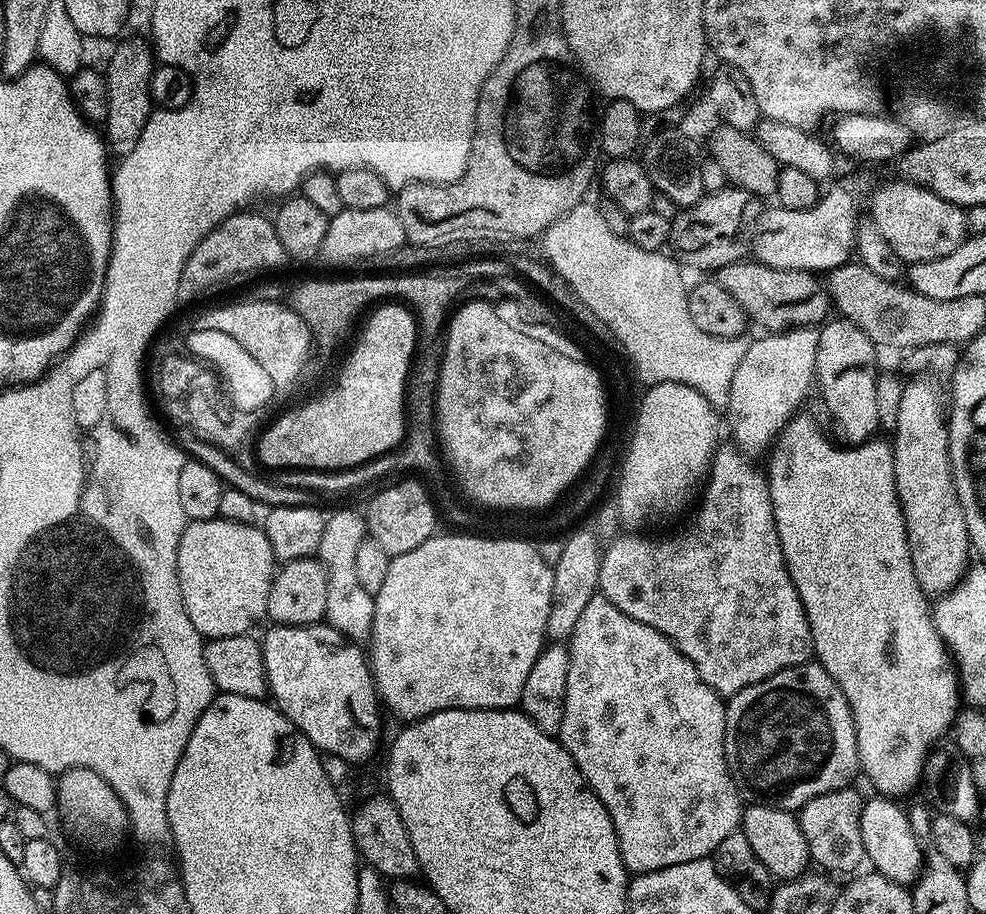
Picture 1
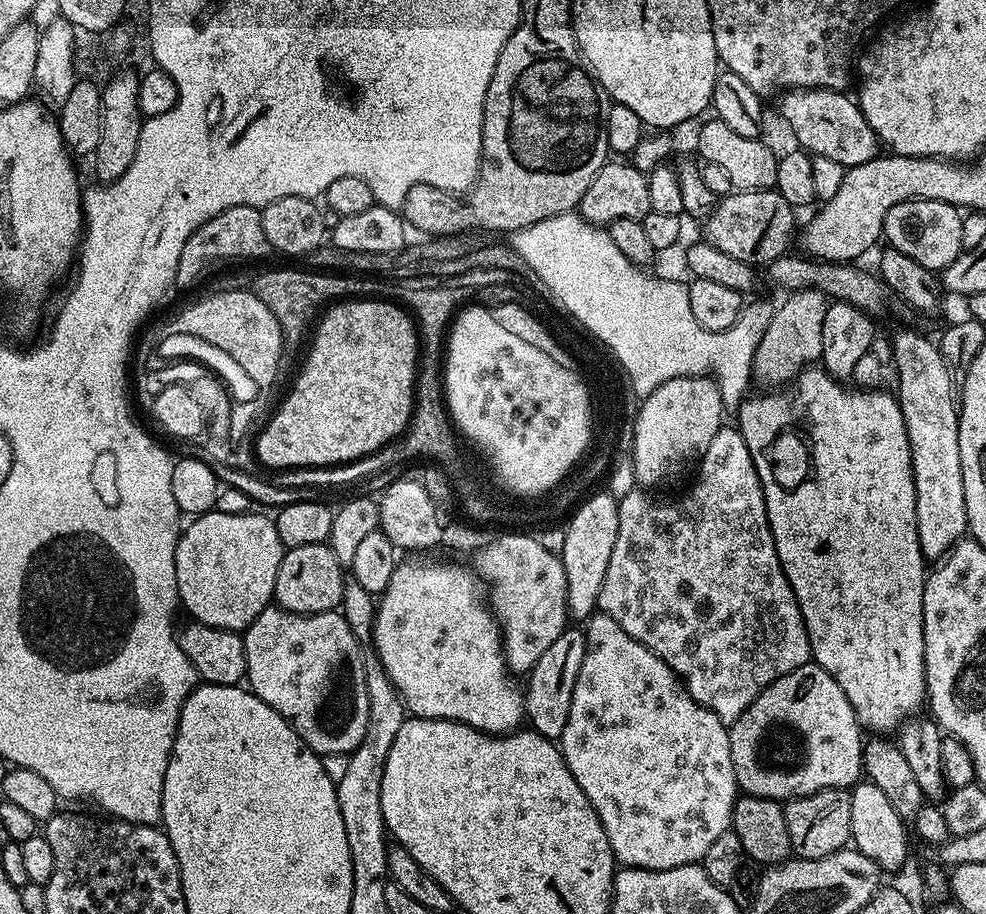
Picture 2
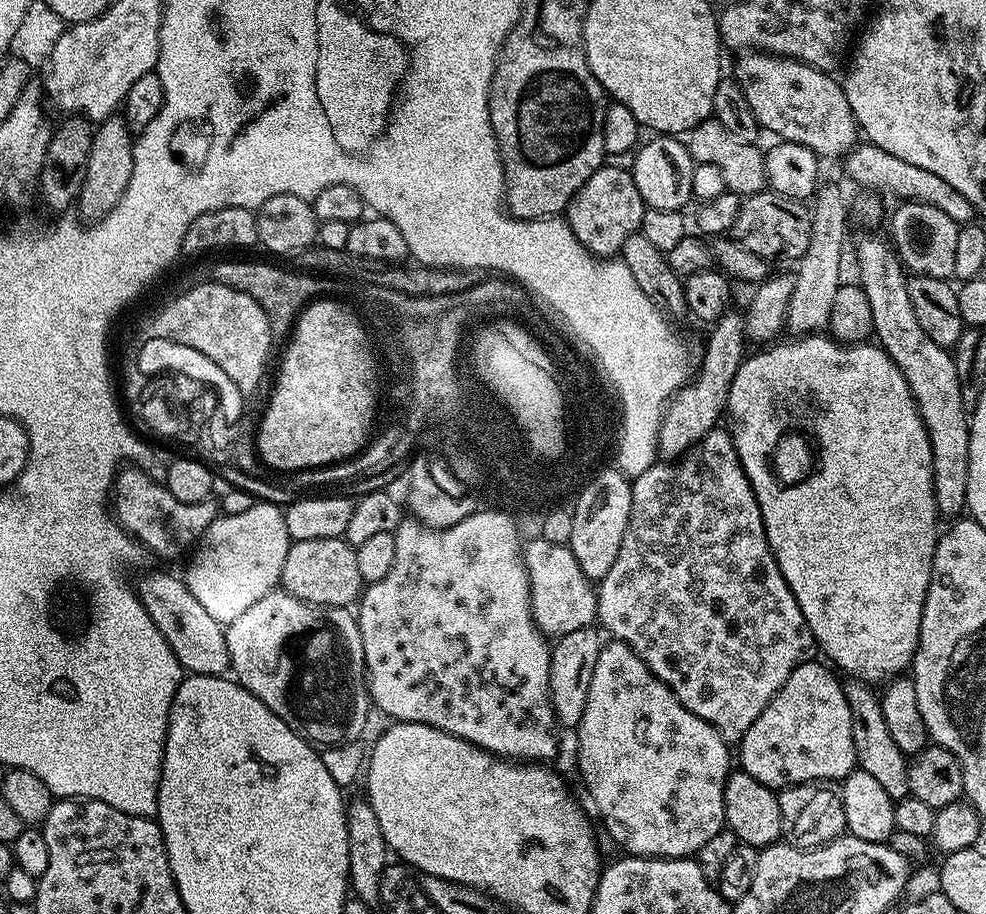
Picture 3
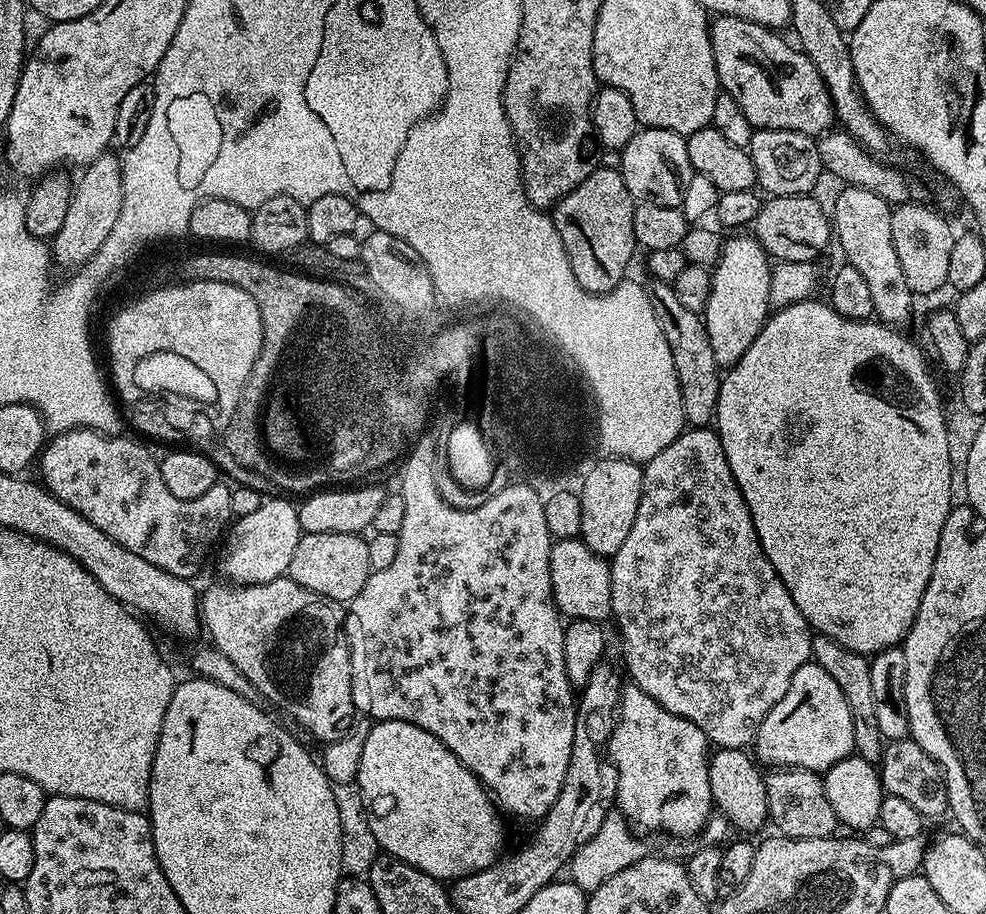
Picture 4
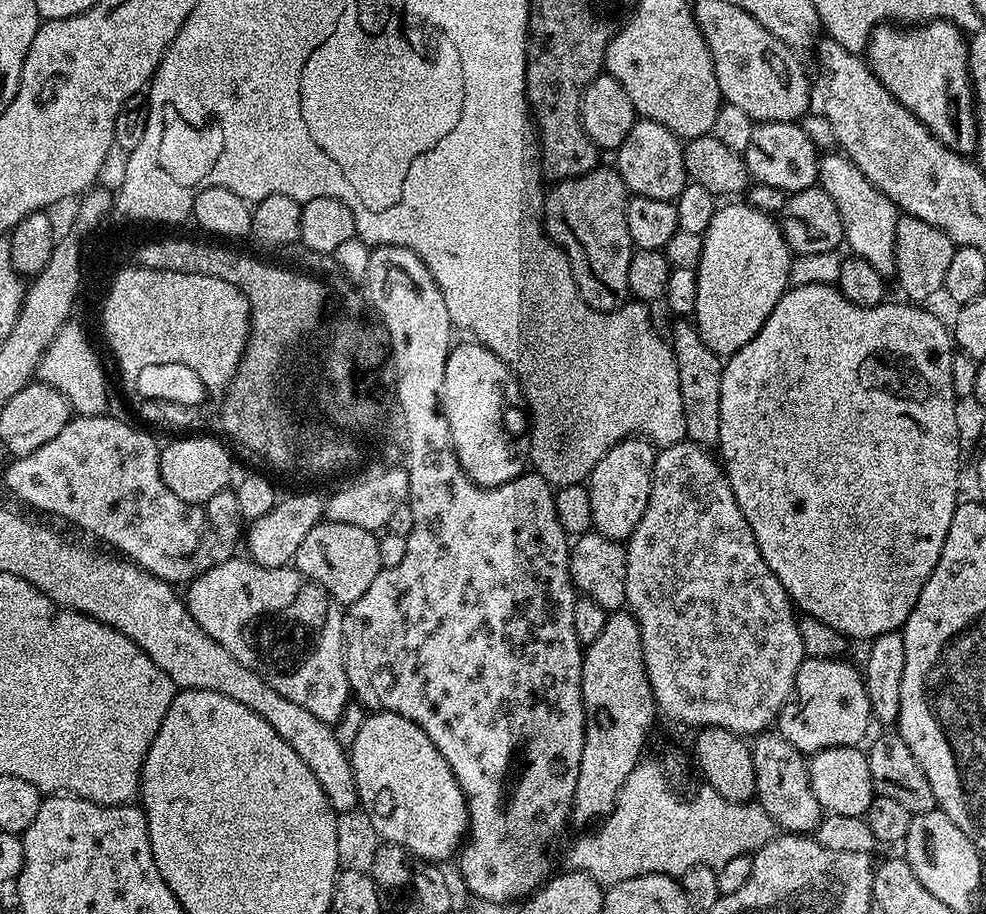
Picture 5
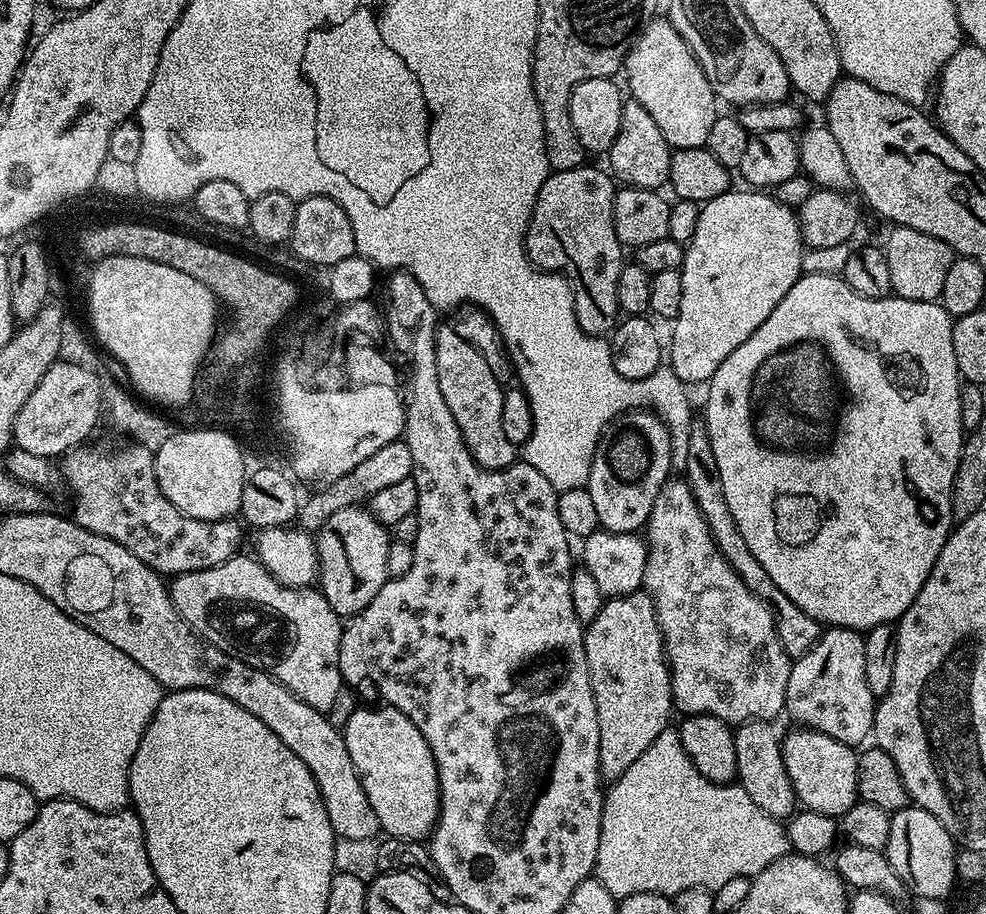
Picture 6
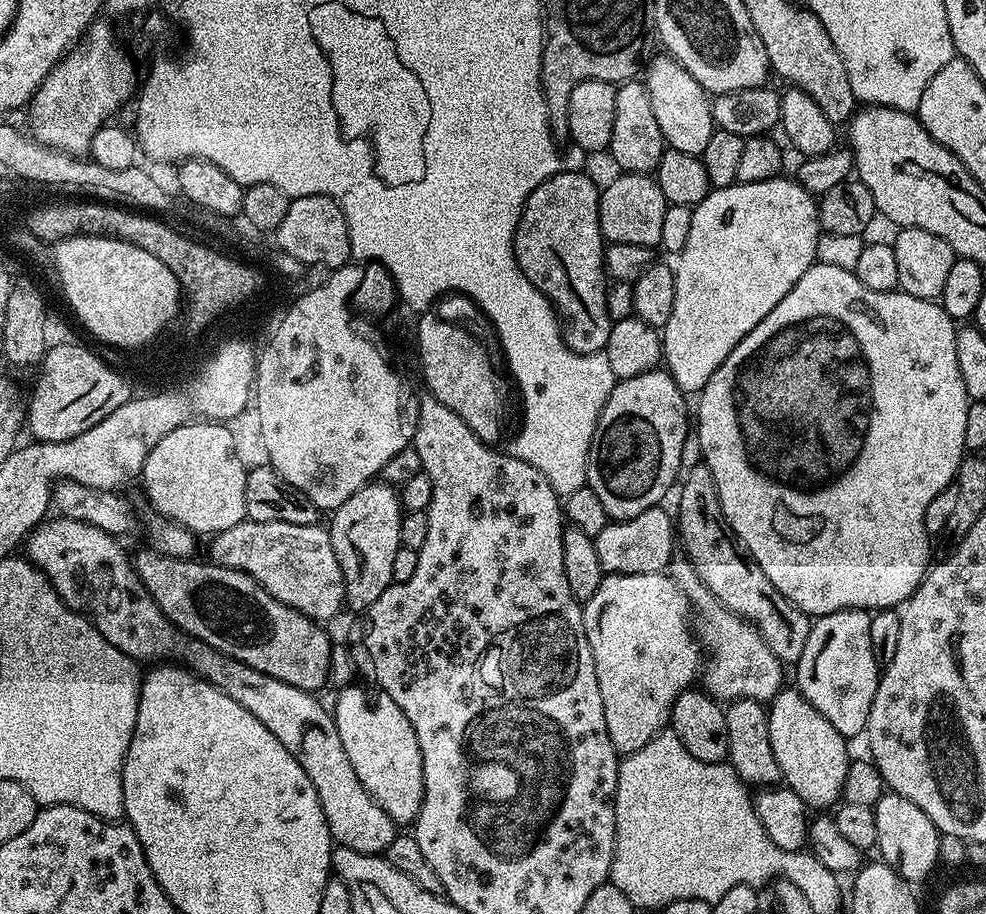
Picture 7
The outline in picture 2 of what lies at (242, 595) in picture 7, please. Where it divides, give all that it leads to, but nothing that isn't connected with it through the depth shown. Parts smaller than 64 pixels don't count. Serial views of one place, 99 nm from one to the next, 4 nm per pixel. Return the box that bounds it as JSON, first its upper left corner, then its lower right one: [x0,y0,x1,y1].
[242,606,368,755]

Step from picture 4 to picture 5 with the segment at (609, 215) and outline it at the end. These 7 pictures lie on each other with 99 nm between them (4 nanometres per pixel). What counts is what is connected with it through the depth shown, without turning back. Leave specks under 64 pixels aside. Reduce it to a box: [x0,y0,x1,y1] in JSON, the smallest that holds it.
[542,166,634,312]

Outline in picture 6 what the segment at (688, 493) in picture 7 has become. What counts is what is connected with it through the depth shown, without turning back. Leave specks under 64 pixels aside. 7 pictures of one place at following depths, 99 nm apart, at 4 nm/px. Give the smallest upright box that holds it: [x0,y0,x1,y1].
[682,419,822,658]

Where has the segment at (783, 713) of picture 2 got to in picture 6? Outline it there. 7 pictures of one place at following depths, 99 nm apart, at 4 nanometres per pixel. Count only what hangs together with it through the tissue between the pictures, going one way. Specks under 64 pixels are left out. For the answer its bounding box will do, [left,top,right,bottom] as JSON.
[784,628,877,746]

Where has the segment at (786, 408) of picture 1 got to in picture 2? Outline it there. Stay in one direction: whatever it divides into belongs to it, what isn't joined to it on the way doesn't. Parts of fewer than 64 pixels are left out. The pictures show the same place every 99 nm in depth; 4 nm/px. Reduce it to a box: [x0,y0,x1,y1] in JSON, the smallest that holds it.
[752,288,830,386]

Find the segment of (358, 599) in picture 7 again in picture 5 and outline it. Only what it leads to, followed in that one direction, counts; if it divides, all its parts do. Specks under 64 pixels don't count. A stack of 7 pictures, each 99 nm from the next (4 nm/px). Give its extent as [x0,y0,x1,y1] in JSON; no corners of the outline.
[294,520,380,606]

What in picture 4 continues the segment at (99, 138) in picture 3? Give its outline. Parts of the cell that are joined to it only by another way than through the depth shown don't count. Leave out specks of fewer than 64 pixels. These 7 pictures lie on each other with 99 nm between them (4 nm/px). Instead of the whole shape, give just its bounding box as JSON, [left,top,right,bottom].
[50,151,124,270]

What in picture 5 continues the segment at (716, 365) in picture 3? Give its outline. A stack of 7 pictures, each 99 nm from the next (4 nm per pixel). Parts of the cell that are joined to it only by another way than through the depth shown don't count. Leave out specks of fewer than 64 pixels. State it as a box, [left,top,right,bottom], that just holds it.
[694,202,794,358]

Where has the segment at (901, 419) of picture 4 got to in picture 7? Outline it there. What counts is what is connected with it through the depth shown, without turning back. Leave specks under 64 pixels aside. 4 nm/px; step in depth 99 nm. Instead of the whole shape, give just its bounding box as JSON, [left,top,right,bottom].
[694,262,970,618]

